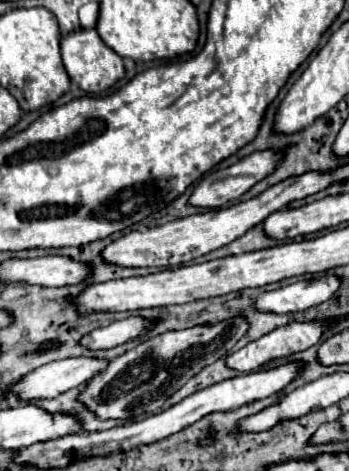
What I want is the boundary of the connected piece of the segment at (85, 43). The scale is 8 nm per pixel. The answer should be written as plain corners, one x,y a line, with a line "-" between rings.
76,29
68,35
62,37
60,41
60,49
62,49
62,61
64,67
70,75
70,79
74,83
78,83
84,91
88,93
102,93
106,89
110,89
118,79
124,77
124,65
122,65
122,57
118,53
114,53
96,33
96,29

